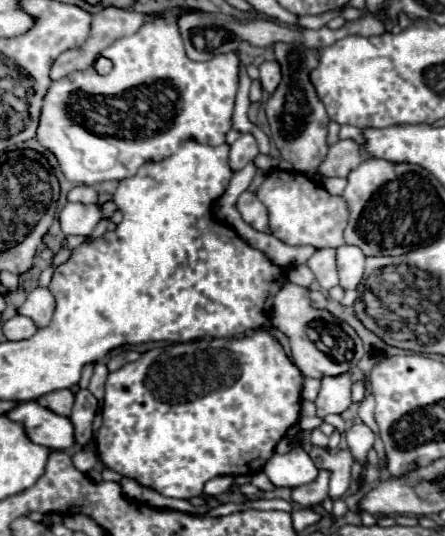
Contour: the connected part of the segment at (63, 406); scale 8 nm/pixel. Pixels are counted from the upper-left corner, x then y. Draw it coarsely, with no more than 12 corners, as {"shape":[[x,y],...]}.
{"shape":[[70,389],[42,395],[38,403],[68,417],[74,405]]}

